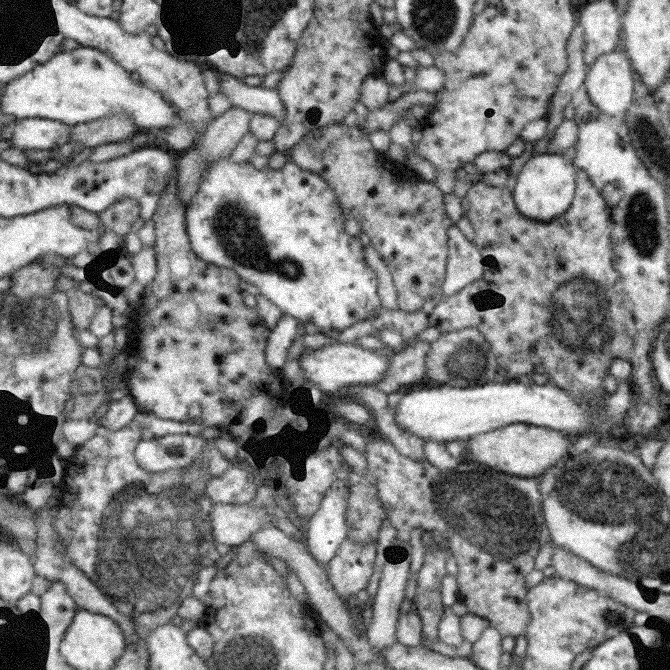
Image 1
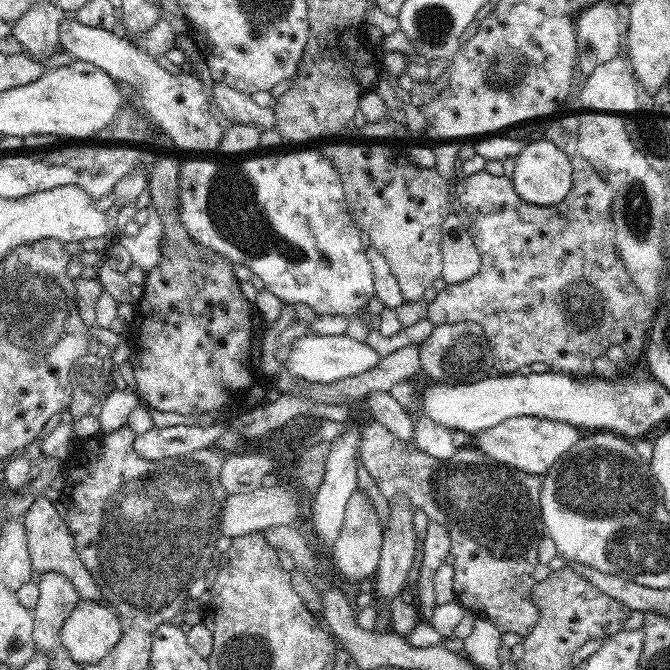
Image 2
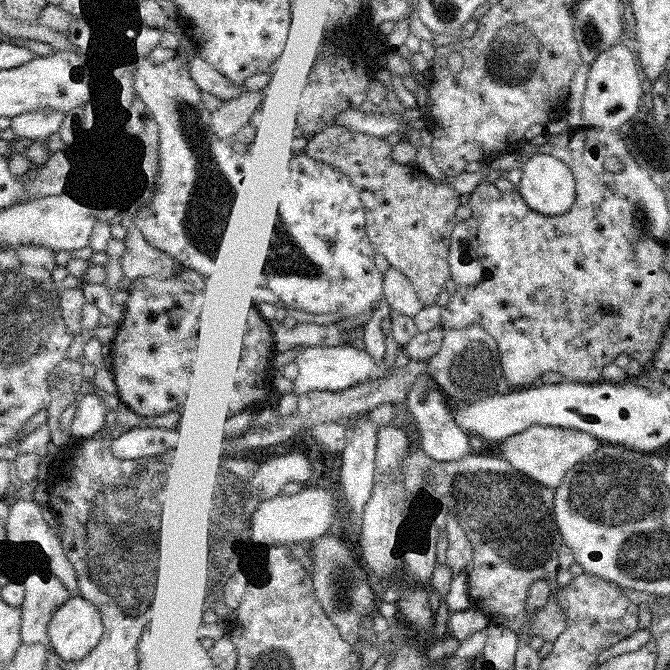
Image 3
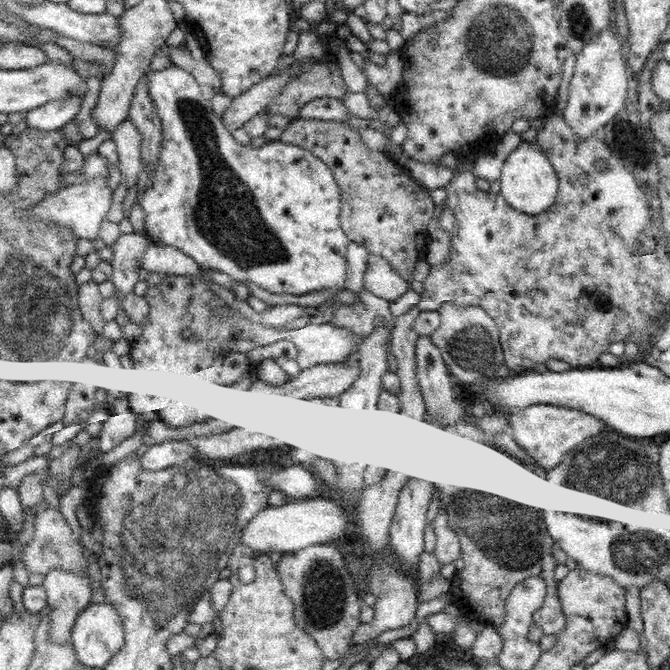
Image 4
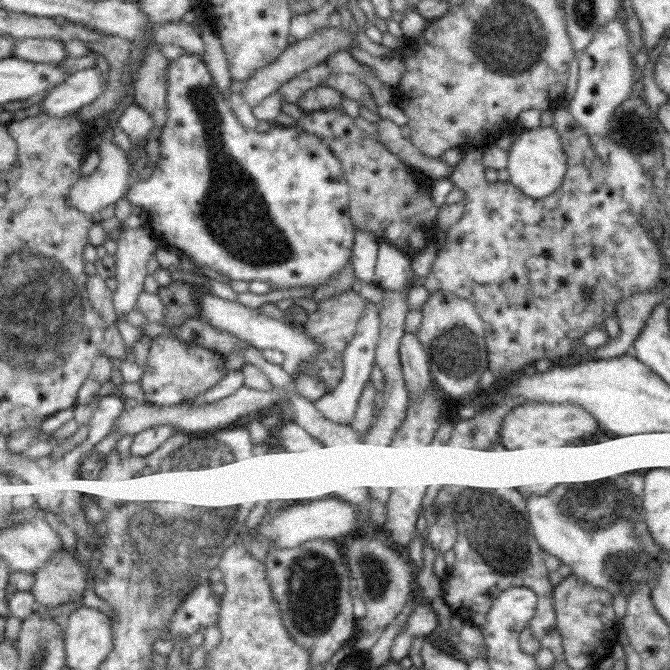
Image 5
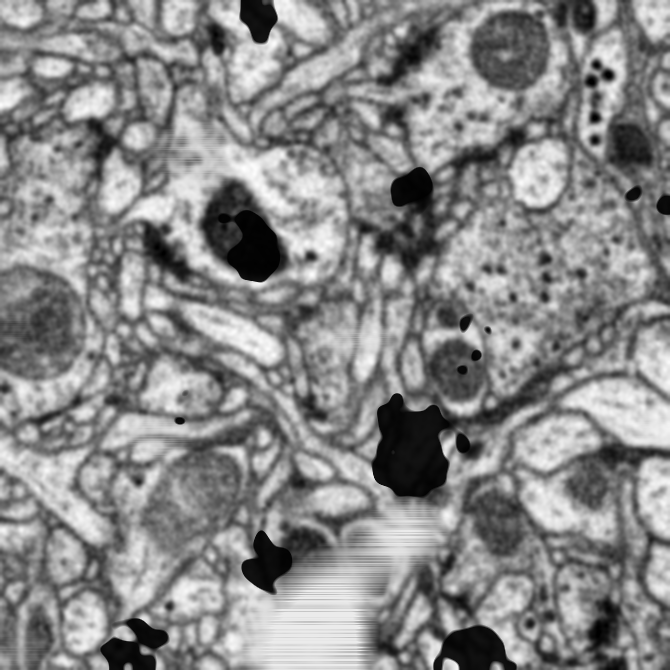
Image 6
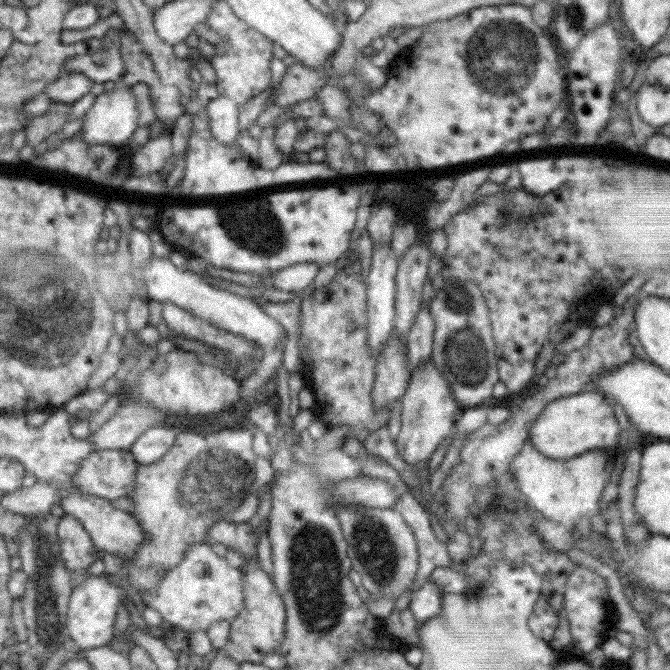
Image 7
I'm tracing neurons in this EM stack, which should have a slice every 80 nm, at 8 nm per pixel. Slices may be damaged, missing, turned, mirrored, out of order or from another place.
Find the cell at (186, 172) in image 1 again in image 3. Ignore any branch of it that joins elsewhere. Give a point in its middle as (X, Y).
(230, 116)

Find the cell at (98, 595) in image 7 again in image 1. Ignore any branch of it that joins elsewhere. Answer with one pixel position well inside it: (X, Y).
(95, 643)

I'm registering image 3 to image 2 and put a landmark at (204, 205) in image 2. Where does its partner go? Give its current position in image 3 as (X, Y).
(185, 221)

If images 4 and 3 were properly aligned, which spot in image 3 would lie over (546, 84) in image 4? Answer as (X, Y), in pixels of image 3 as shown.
(558, 92)

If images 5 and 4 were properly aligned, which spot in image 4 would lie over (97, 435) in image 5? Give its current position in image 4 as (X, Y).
(107, 443)

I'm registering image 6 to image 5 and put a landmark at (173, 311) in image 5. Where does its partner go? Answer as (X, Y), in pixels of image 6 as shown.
(174, 323)

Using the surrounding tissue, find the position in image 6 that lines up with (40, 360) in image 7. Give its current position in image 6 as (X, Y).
(30, 370)

